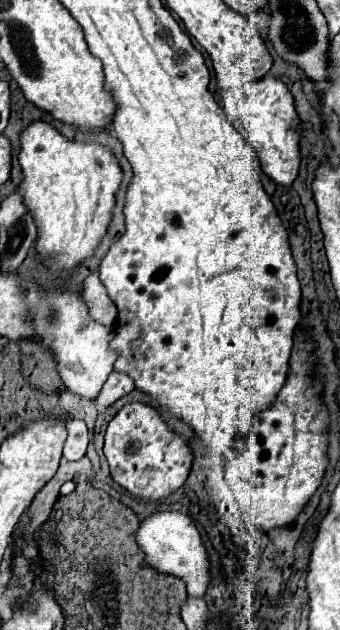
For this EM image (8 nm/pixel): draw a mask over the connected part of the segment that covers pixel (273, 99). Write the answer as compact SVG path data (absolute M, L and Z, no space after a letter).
M264 76L256 82L244 84L236 92L236 104L240 112L240 124L246 130L239 132L258 154L264 174L270 176L280 186L292 186L300 166L300 148L298 148L300 120L294 110L294 98L290 90L280 80L272 76Z

